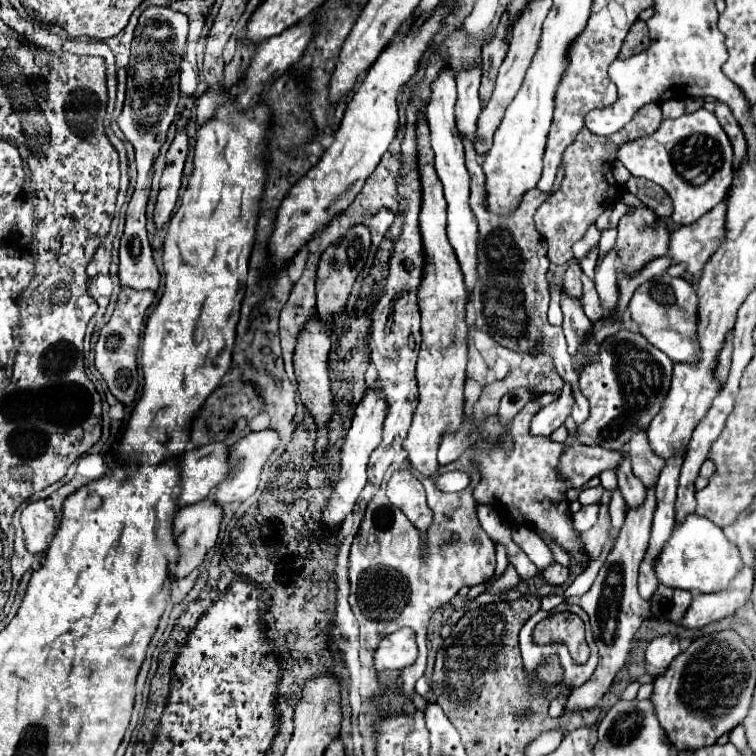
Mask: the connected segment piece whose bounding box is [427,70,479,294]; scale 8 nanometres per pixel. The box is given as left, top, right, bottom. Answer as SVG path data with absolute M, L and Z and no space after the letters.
M443 70L441 76L433 82L431 86L431 102L427 106L427 124L431 130L431 146L435 152L435 168L439 174L439 180L445 188L445 200L449 204L447 210L447 236L449 242L457 254L463 278L465 278L465 288L471 294L475 284L477 284L477 274L479 274L479 258L477 258L477 220L469 208L469 172L465 166L465 150L463 142L457 134L455 128L455 102L457 102L457 90L455 90L455 78L449 70Z

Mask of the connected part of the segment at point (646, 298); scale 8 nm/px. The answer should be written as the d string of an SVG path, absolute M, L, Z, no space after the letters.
M669 274L651 278L649 282L641 284L631 302L629 312L633 322L637 322L639 332L661 352L665 352L673 362L681 364L695 364L699 358L699 336L695 336L695 312L699 300L695 296L695 288L685 282L683 278L673 278Z

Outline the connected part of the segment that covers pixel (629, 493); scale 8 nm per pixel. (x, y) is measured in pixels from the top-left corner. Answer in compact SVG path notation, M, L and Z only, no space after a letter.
M625 452L625 458L623 462L617 466L615 470L617 478L619 478L619 490L623 494L623 500L629 508L641 508L643 506L643 500L647 496L647 490L645 486L633 476L631 472L631 462L629 462L629 454Z

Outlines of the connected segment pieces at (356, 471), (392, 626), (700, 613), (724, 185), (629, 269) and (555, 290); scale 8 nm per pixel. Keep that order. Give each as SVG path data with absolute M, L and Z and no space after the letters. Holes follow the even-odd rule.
M367 390L365 396L361 398L361 402L355 408L353 414L353 422L351 428L347 432L347 438L343 442L341 448L341 472L333 484L333 492L331 498L327 502L327 506L323 508L321 514L321 524L327 528L335 528L339 526L349 512L353 512L353 506L361 494L361 490L367 484L367 464L369 464L369 456L371 452L379 446L379 440L383 436L383 420L387 418L387 400L383 400L383 392L381 390Z
M465 452L459 460L439 466L435 476L419 476L427 490L429 508L433 510L433 524L421 532L407 516L389 502L385 488L395 470L411 470L409 462L395 462L385 472L381 488L371 498L361 528L353 540L351 556L349 556L349 580L351 580L351 596L349 604L353 614L361 626L361 698L375 708L383 708L387 704L387 692L397 692L399 696L413 702L415 698L415 682L425 672L427 662L427 624L431 614L447 604L463 586L475 586L485 582L495 570L495 544L489 540L485 530L481 528L475 512L473 488L479 482L479 472L471 468L469 452ZM449 470L463 470L469 472L471 484L461 492L441 492L435 488L437 476ZM449 532L459 532L461 540L457 544L445 544L443 536ZM425 554L425 560L421 558ZM399 628L413 628L417 636L419 654L413 666L405 666L399 670L399 678L393 688L381 684L379 672L375 668L375 648L383 636L397 632Z
M745 566L739 572L739 576L735 576L735 580L729 584L729 588L725 588L723 592L713 592L711 596L697 594L685 618L681 620L681 626L697 630L725 616L733 616L739 608L743 608L749 602L753 584L755 584L755 570Z
M699 108L697 112L683 114L677 120L663 120L659 130L651 136L643 136L631 142L625 142L617 160L633 174L663 186L673 200L673 220L677 224L691 224L719 204L731 186L733 148L731 142L717 122L713 112Z
M631 206L631 212L621 218L617 230L619 268L627 274L633 274L649 260L667 254L671 230L649 206Z
M551 284L551 304L549 304L549 322L561 326L563 314L559 312L559 286Z

